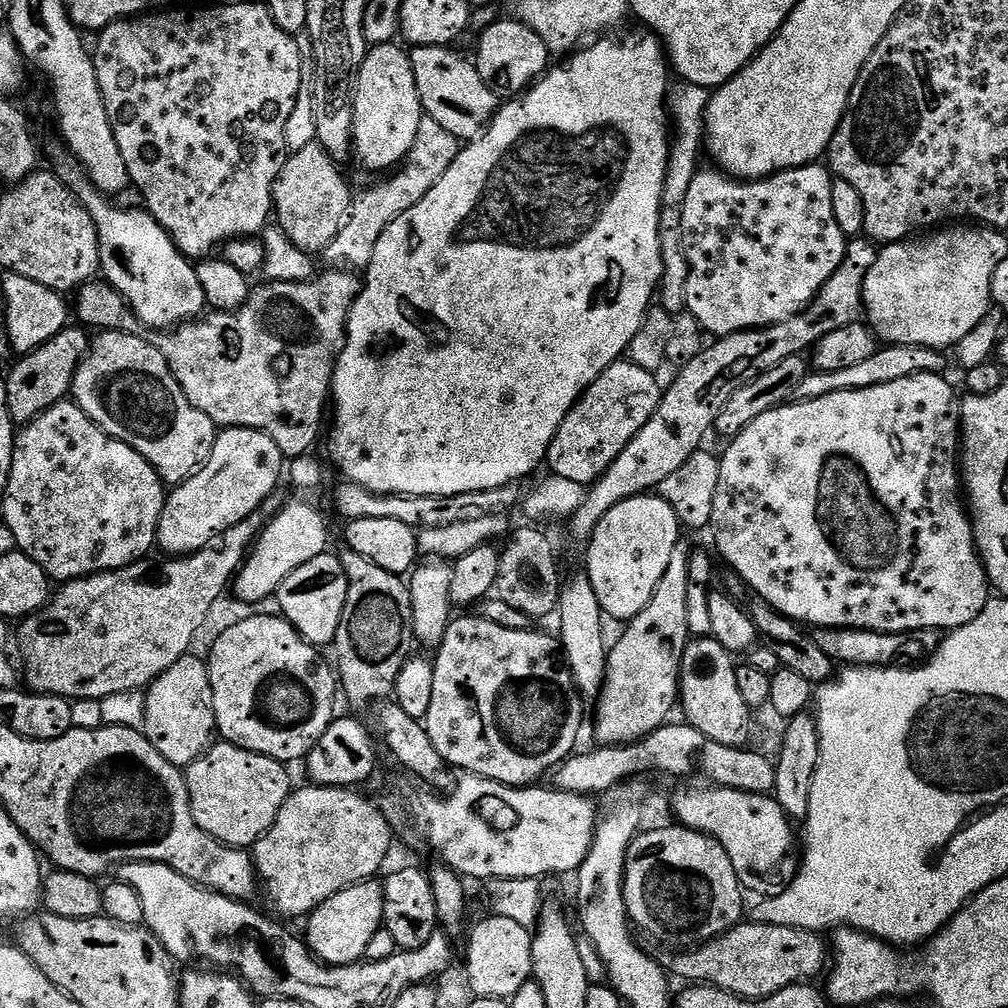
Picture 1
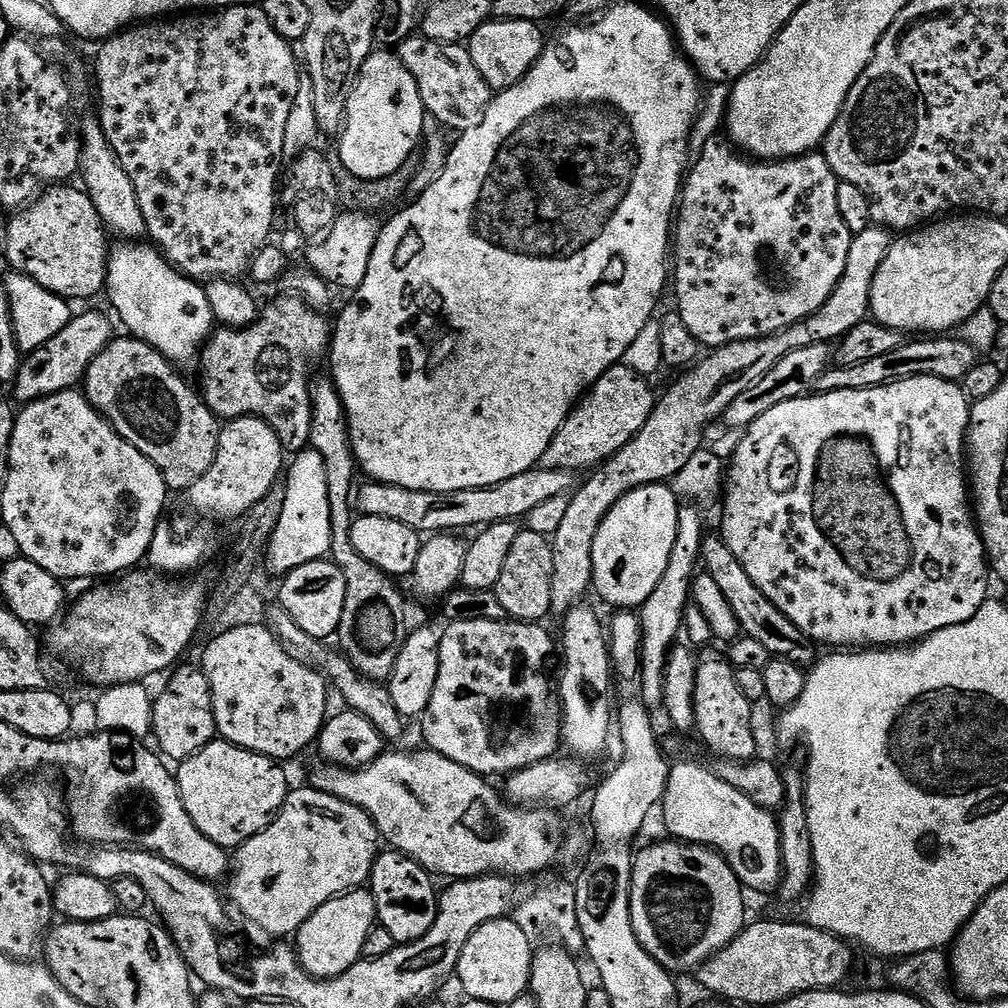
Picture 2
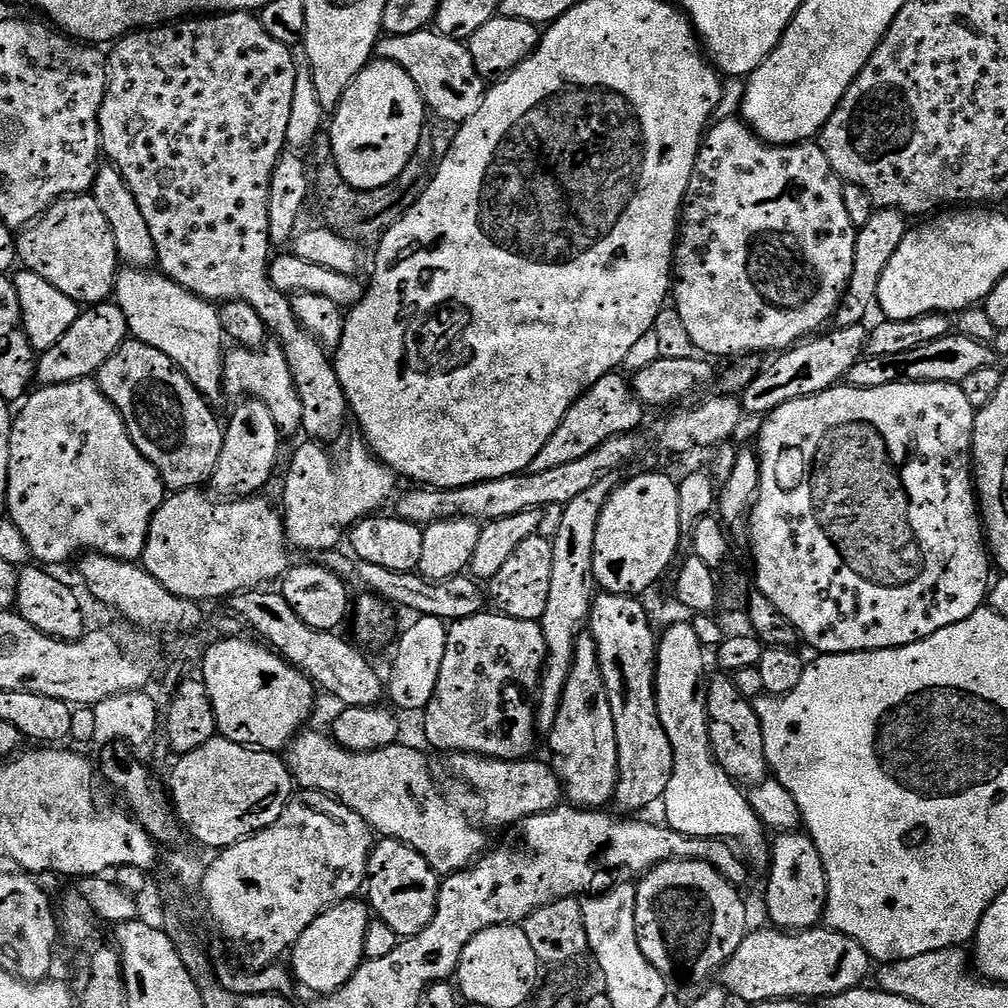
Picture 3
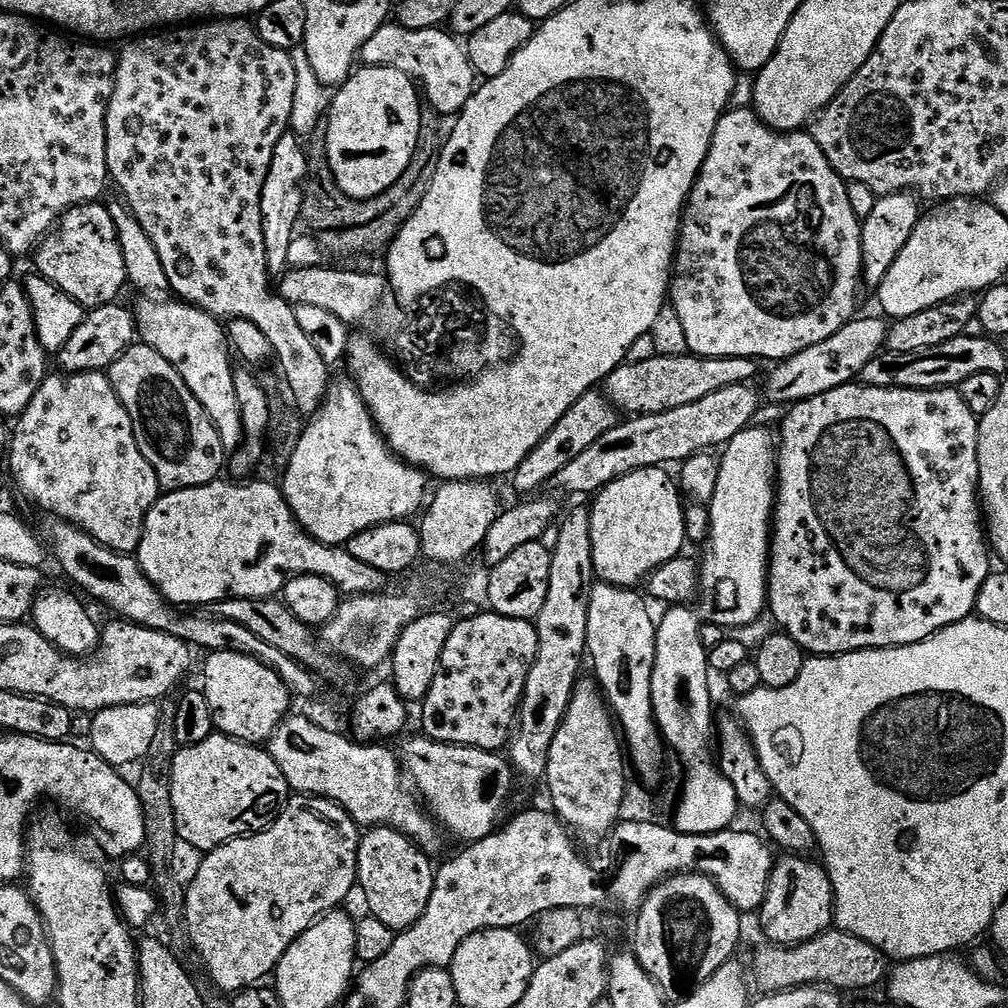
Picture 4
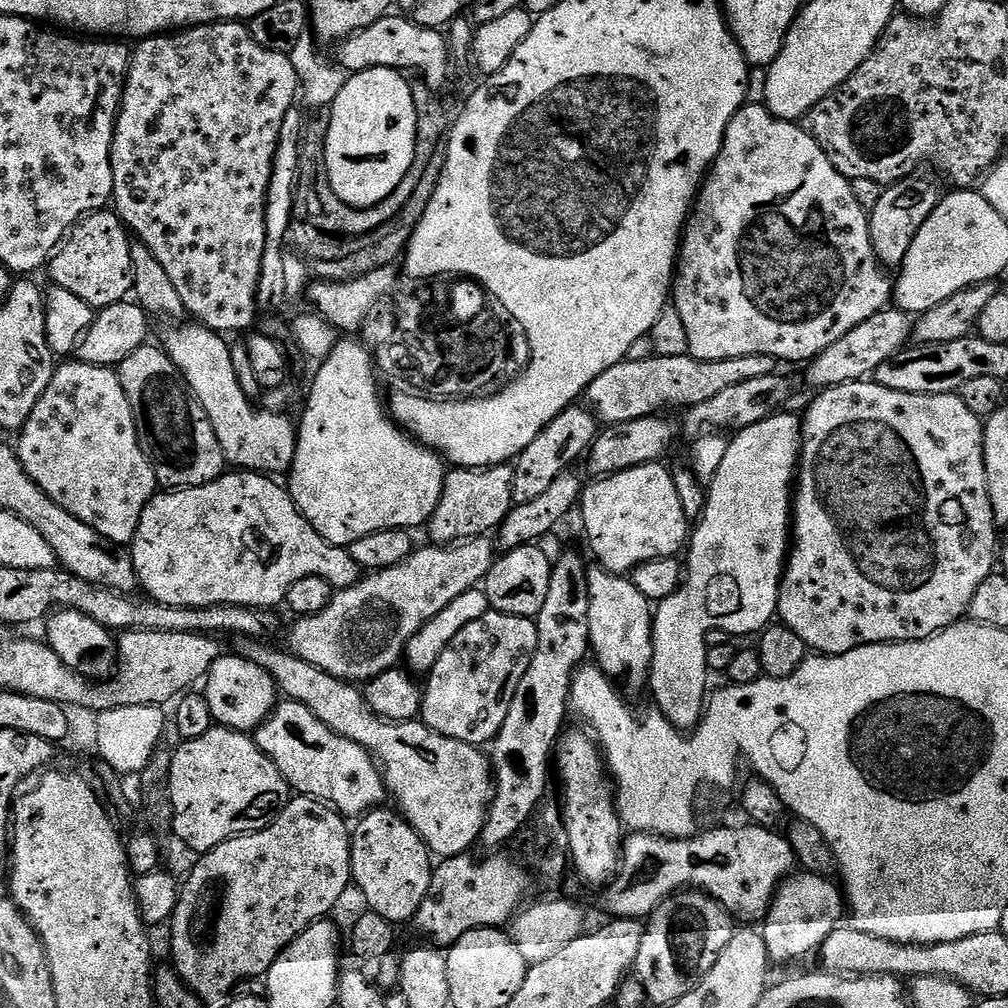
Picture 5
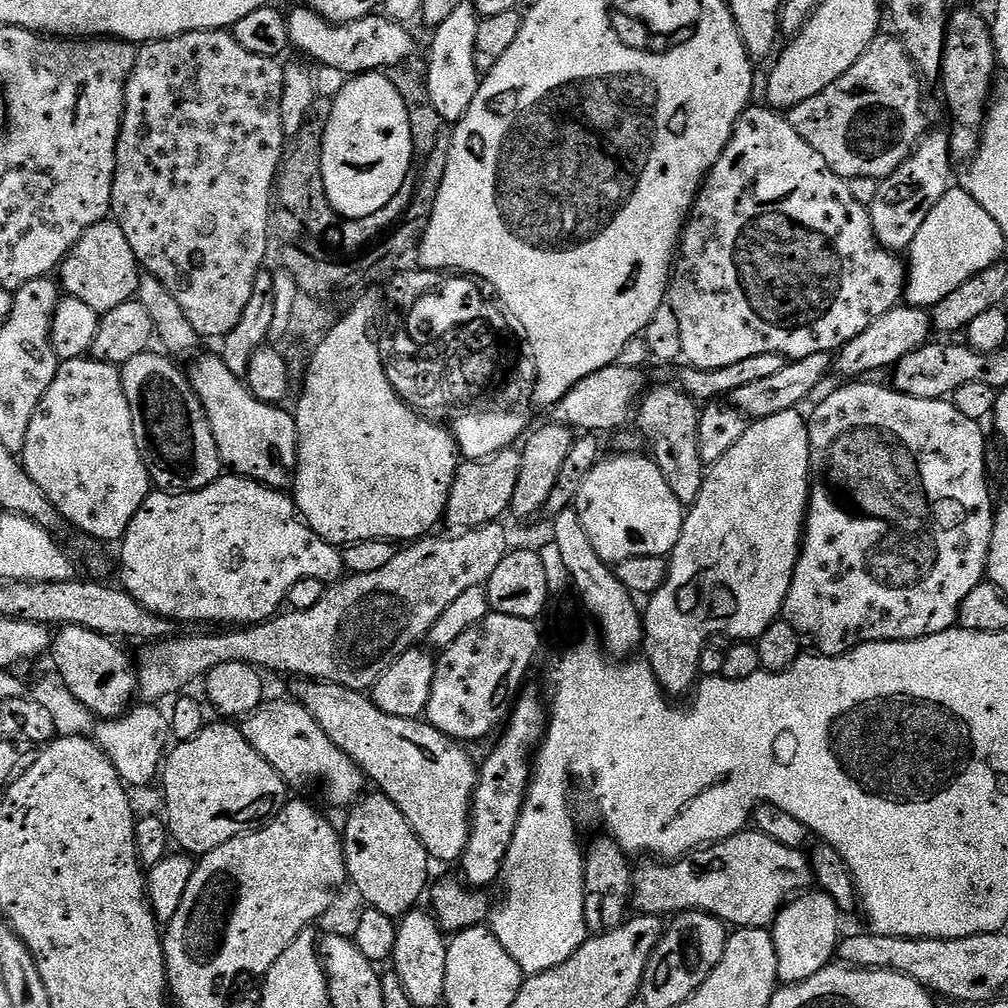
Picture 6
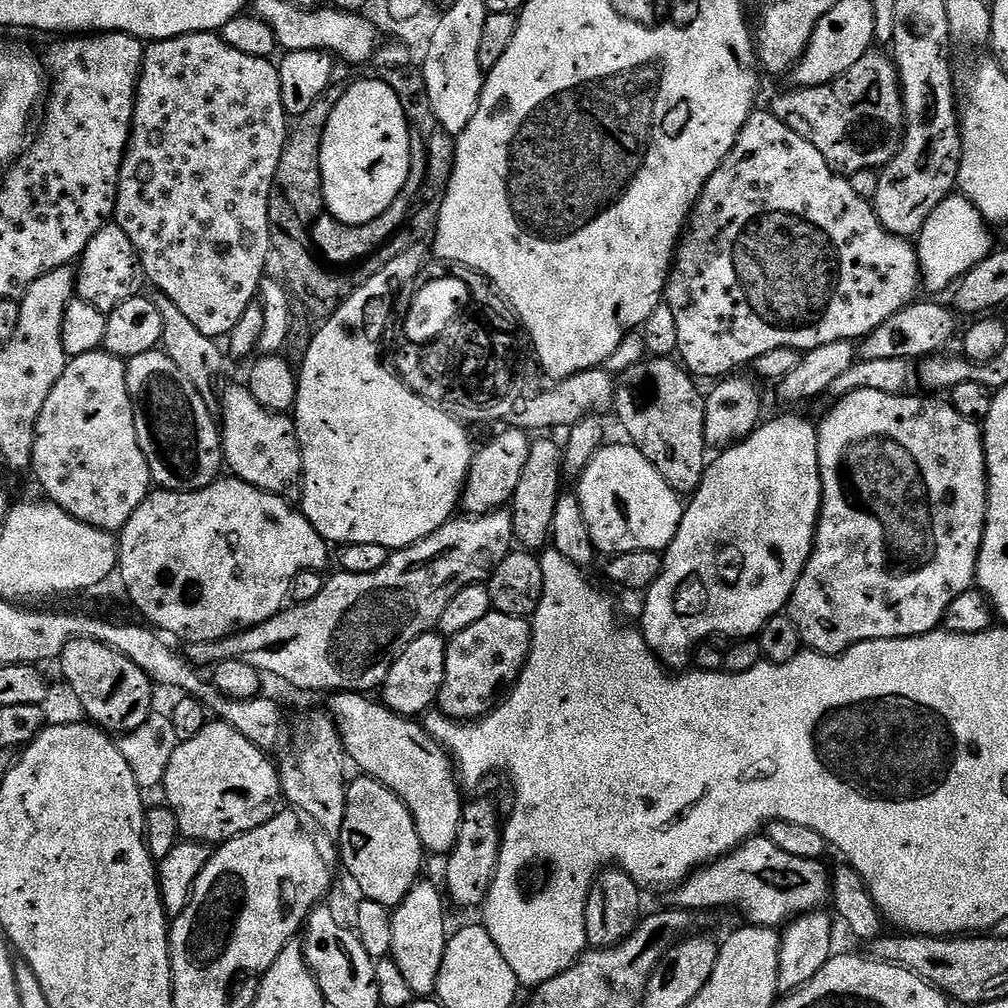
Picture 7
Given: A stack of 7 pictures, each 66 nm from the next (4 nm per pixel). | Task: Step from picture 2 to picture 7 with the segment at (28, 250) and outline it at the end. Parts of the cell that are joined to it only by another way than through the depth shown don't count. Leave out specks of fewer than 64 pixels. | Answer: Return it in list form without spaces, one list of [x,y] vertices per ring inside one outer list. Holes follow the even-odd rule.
[[[109,222],[94,238],[90,246],[80,255],[76,268],[76,296],[82,302],[90,302],[94,310],[104,313],[118,310],[122,302],[130,302],[130,298],[141,295],[146,288],[144,267],[124,231],[114,222]]]

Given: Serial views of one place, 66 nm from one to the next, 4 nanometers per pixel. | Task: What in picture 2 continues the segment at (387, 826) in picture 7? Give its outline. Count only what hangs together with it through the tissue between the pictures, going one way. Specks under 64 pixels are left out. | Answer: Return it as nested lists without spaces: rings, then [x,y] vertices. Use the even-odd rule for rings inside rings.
[[[384,850],[377,855],[370,877],[370,891],[372,897],[376,899],[376,918],[379,927],[390,930],[397,945],[421,940],[430,930],[430,926],[434,926],[438,907],[438,888],[435,888],[432,883],[434,880],[430,873],[422,866],[418,866],[418,862],[414,862],[408,856],[401,856],[395,850]]]

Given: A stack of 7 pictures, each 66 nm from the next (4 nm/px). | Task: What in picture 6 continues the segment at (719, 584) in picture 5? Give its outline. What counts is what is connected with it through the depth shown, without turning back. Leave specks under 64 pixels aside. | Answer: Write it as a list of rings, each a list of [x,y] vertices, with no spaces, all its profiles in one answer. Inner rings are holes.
[[[794,408],[782,410],[782,414],[774,414],[770,418],[752,420],[746,434],[742,434],[742,438],[738,438],[738,443],[731,450],[726,450],[726,454],[722,454],[722,458],[718,458],[718,462],[705,471],[702,494],[698,494],[696,501],[687,509],[682,534],[678,538],[674,550],[667,557],[668,577],[664,579],[664,585],[647,601],[648,609],[645,607],[642,612],[644,621],[644,643],[642,648],[643,651],[648,651],[646,653],[648,664],[654,670],[660,687],[664,689],[669,697],[680,698],[676,696],[682,695],[683,692],[688,694],[693,691],[694,685],[700,676],[700,655],[709,643],[708,636],[714,635],[715,632],[721,632],[724,636],[736,636],[732,638],[739,638],[744,642],[755,642],[783,613],[786,594],[790,590],[790,582],[794,578],[794,570],[800,557],[804,525],[808,515],[808,497],[811,490],[812,443],[808,433],[808,420],[803,411]]]

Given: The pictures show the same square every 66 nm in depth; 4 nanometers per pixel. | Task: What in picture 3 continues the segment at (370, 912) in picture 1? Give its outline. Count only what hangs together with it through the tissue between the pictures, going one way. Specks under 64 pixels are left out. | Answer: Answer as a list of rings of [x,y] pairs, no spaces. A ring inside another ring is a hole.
[[[360,898],[331,904],[325,912],[318,914],[290,949],[290,971],[295,983],[316,992],[312,994],[327,994],[342,987],[365,961],[364,943],[369,919],[369,905]]]

